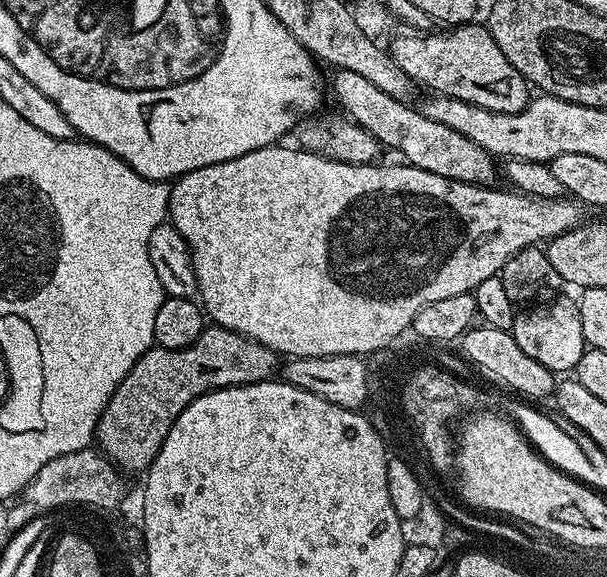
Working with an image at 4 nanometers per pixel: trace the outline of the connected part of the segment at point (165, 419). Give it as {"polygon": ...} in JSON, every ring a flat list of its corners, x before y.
{"polygon":[[215,324,205,325,204,331,194,340,192,346,171,350,153,345,140,359,130,368,130,372,118,384,114,396,106,404,102,416,96,425,95,445,103,452,112,454,116,462,122,462,124,466,139,467,145,462,152,462,154,456,162,448,174,420,194,401,198,396,209,394,215,390,221,390,227,386,249,386,255,382,266,382,277,373,278,355,269,346,261,346,252,338,242,336,233,330,227,330]]}

